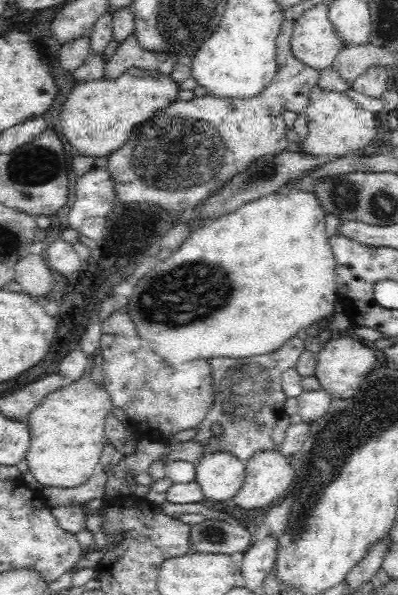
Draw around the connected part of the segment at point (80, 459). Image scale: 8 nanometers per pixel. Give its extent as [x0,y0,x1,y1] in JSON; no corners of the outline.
[25,368,115,487]

